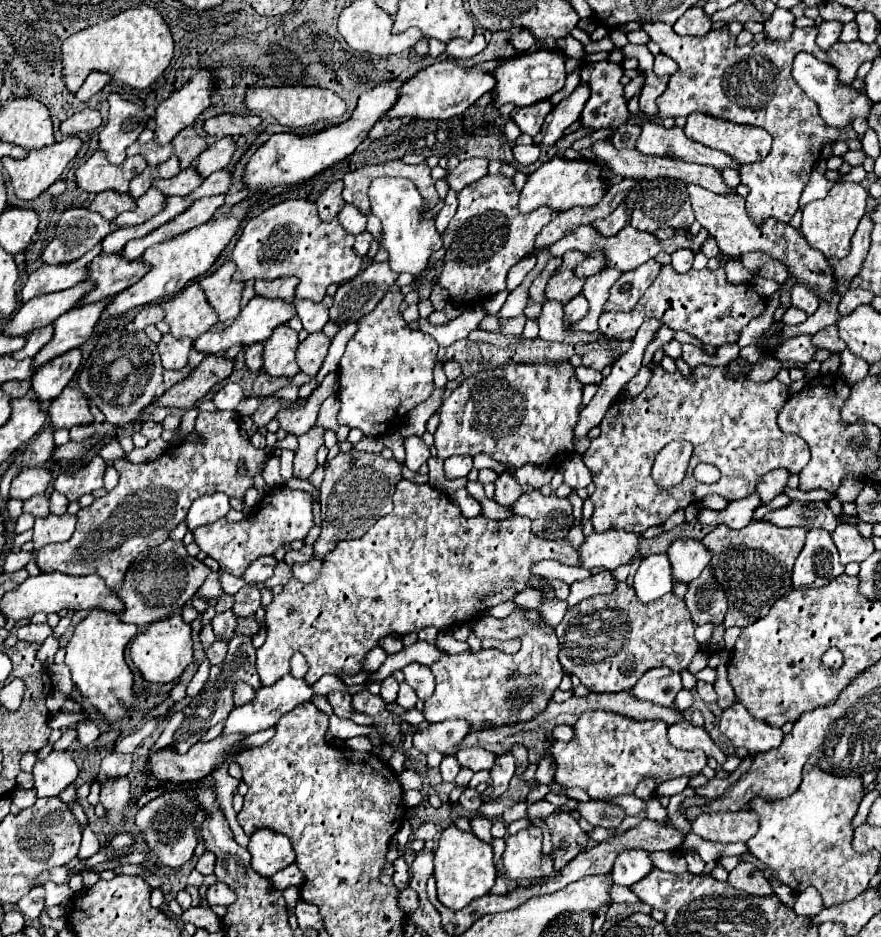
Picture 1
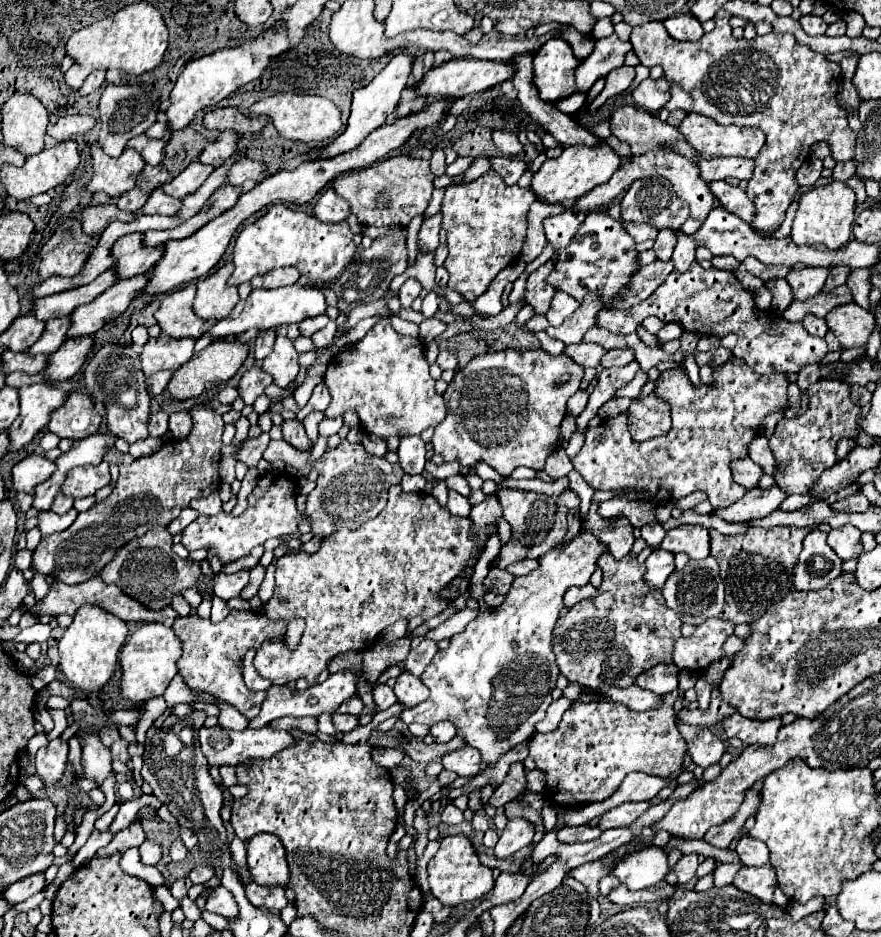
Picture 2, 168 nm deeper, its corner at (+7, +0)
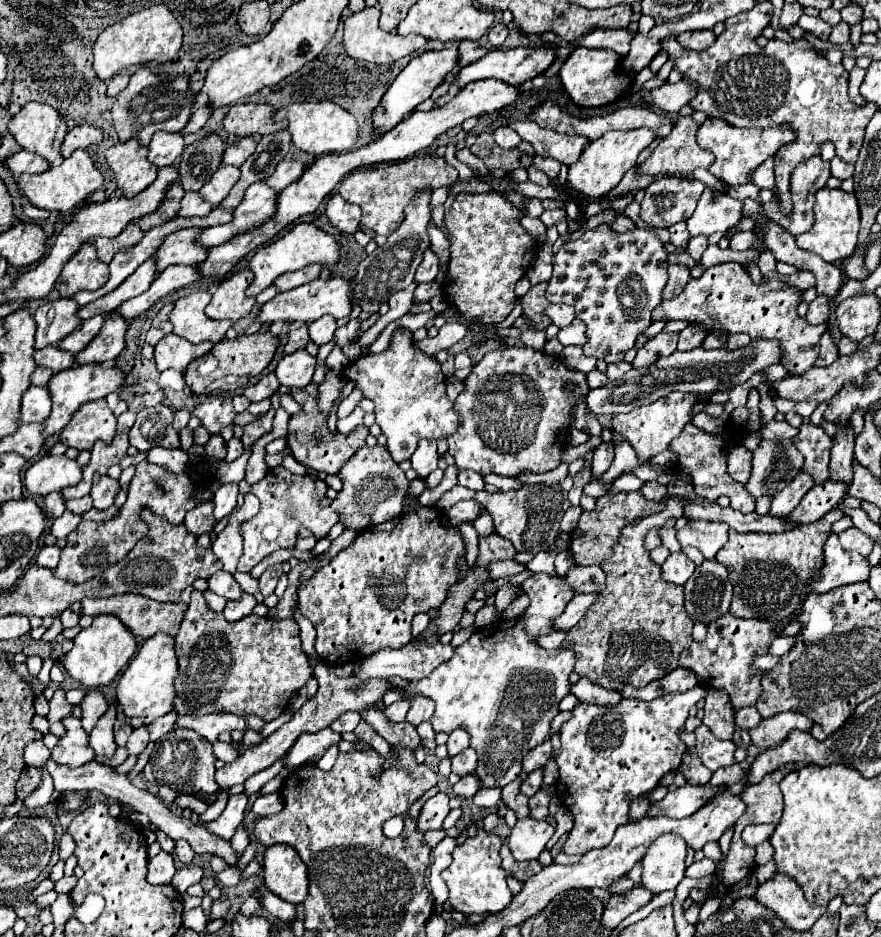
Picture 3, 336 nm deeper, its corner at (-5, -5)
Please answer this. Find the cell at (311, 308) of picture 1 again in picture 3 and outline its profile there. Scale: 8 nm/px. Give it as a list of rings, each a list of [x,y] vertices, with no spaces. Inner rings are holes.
[[[323,315],[321,319],[317,319],[317,321],[309,323],[309,337],[311,337],[311,341],[313,341],[315,345],[319,345],[319,347],[321,347],[321,345],[325,345],[325,343],[329,343],[329,341],[331,341],[331,337],[333,337],[335,329],[337,329],[335,319],[333,319],[333,317]]]

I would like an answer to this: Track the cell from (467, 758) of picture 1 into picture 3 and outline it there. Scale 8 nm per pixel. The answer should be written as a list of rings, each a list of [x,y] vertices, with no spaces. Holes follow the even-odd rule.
[[[465,749],[461,751],[459,755],[453,757],[453,773],[457,773],[459,777],[465,777],[465,775],[473,775],[475,773],[475,765],[477,765],[477,753],[475,749]]]

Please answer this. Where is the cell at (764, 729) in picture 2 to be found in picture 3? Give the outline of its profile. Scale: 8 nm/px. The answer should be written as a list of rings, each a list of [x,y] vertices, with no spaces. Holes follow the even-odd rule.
[[[785,711],[771,719],[763,719],[757,727],[749,729],[749,737],[751,737],[753,745],[757,745],[761,749],[769,749],[769,747],[775,747],[777,743],[781,743],[791,729],[809,731],[809,727],[811,727],[811,719],[807,719],[805,715]]]

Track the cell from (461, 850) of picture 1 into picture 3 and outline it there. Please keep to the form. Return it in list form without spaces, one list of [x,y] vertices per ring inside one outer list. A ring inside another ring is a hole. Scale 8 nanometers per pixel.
[[[479,831],[475,837],[469,837],[465,843],[461,843],[453,851],[453,863],[441,873],[449,887],[449,903],[455,907],[455,911],[461,913],[499,913],[503,907],[507,907],[513,899],[511,889],[507,887],[505,873],[501,867],[501,849],[503,841],[495,833]]]

